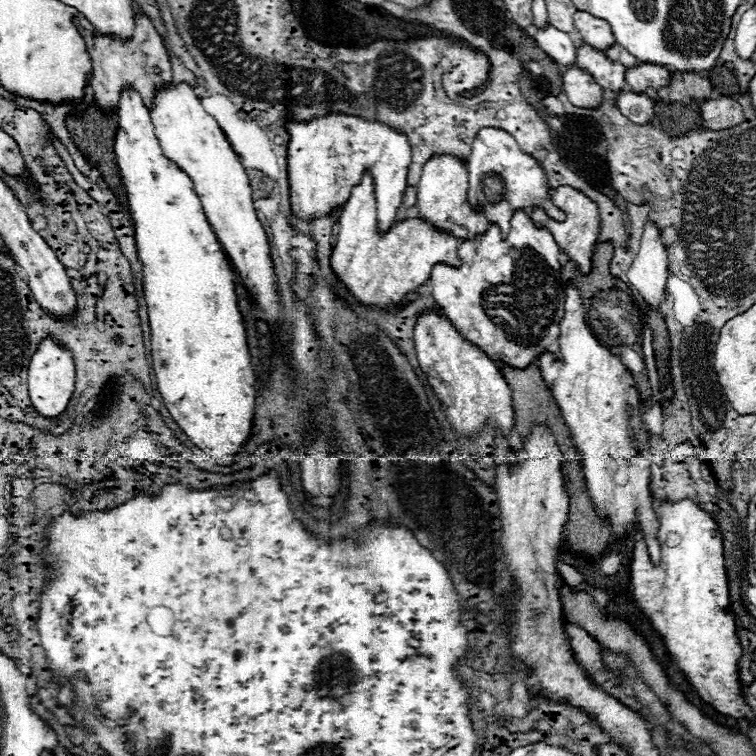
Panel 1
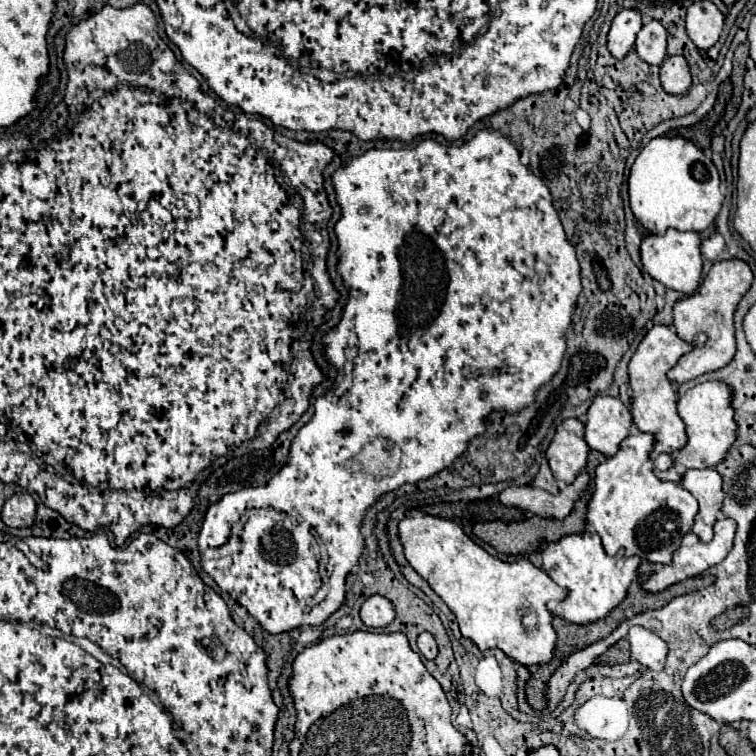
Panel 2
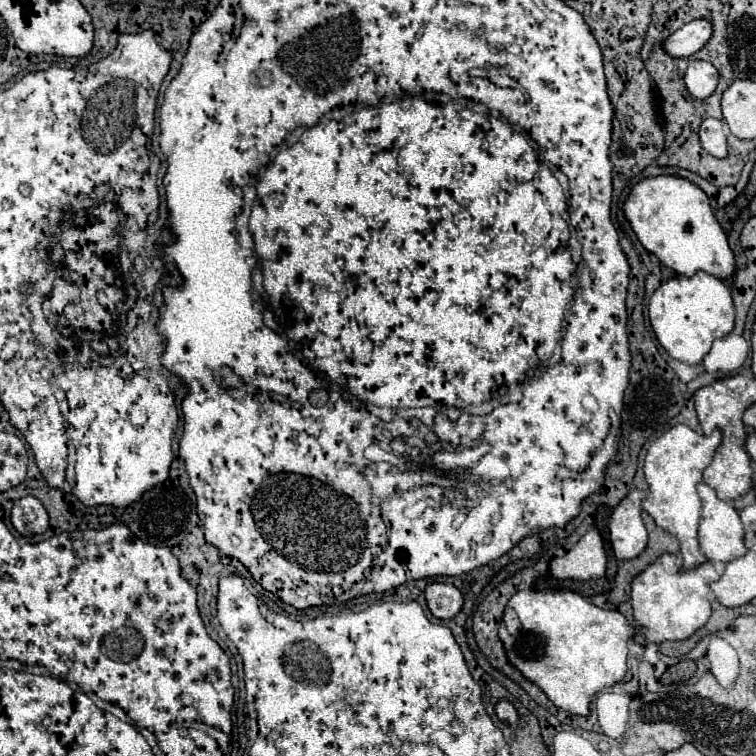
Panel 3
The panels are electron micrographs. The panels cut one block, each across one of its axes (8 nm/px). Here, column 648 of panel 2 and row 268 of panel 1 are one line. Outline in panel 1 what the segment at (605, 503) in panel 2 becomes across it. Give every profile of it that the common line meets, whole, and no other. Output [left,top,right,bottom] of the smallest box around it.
[424,212,564,368]

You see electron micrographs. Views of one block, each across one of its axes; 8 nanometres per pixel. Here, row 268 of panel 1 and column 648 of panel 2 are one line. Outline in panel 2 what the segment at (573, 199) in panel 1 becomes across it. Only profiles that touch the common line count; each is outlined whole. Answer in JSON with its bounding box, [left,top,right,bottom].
[642,518,736,592]

